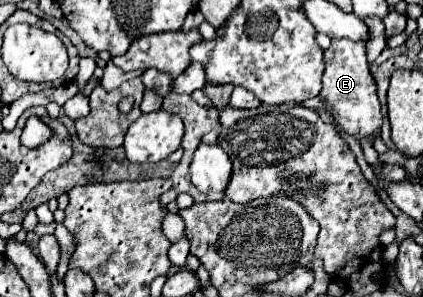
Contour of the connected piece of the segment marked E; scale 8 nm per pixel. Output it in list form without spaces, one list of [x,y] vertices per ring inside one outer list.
[[[333,40],[325,50],[325,72],[323,72],[323,90],[321,98],[331,108],[337,126],[355,136],[357,140],[365,134],[377,136],[381,128],[381,106],[377,98],[377,84],[369,72],[369,62],[365,56],[365,44],[349,40]]]

